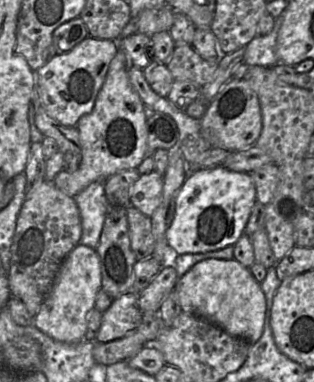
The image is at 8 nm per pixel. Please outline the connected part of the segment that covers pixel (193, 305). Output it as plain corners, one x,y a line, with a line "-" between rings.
207,259
195,264
179,277
174,291
183,312
199,316
228,334
254,344
261,337
265,321
266,298
261,284
249,268
235,259

